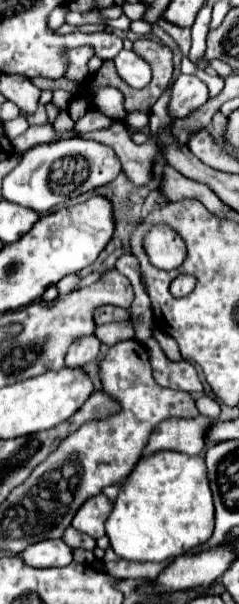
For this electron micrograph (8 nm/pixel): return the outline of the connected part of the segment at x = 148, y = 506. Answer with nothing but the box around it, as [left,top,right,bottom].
[105,452,213,562]

